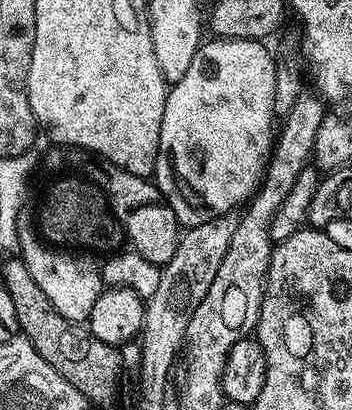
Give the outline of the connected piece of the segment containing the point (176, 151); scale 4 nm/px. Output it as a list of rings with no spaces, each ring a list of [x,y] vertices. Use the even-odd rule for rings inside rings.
[[[217,38],[205,41],[201,45],[200,51],[196,53],[190,63],[190,68],[186,71],[186,76],[170,86],[166,108],[162,112],[162,132],[160,133],[160,147],[156,157],[156,173],[154,181],[160,195],[164,197],[168,207],[174,212],[177,223],[181,227],[191,228],[198,224],[206,224],[206,220],[219,218],[228,210],[237,209],[242,203],[245,203],[253,194],[259,185],[264,174],[264,167],[267,165],[267,158],[271,151],[271,144],[274,140],[274,88],[275,88],[275,70],[276,58],[274,54],[264,47],[263,41],[254,39],[230,39]]]

